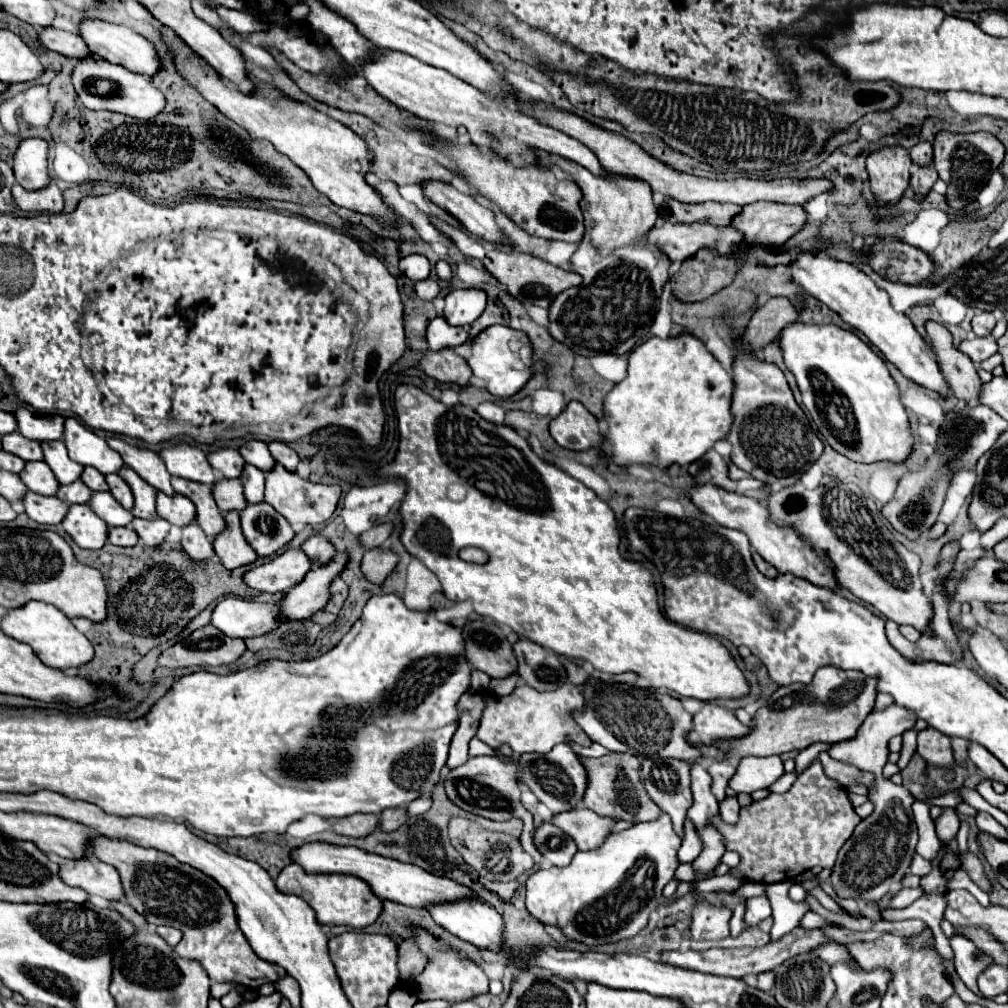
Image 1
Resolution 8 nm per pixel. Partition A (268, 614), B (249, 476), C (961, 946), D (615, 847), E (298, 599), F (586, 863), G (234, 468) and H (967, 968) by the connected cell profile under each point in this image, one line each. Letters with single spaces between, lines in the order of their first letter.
A
B
C H
D F
E
G

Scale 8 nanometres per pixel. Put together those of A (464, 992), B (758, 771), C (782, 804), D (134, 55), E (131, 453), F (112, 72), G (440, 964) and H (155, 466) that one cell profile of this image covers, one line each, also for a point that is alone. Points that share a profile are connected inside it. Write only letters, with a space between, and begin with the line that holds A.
A G
B
C
D
E H
F

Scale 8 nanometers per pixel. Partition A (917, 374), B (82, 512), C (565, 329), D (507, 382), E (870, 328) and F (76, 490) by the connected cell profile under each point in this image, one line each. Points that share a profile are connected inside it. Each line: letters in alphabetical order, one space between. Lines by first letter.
A E
B
C
D
F

